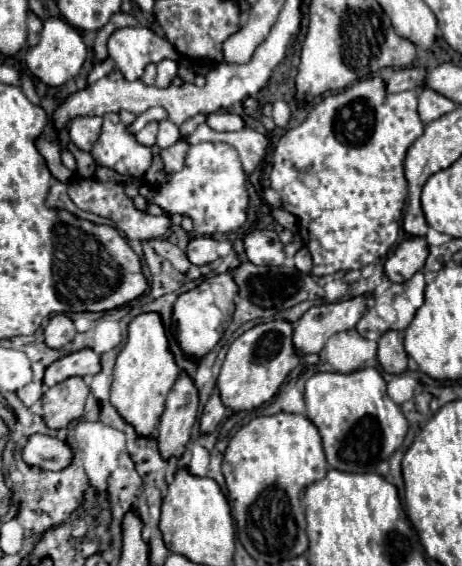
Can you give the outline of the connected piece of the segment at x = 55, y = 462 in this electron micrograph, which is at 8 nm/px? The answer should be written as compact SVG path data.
M33 434L23 448L25 464L41 470L63 470L71 464L71 458L71 448L65 442L45 434Z

